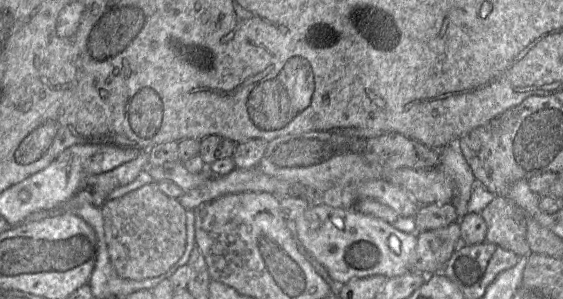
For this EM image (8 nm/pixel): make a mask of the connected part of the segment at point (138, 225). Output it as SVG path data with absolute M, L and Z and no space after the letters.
M156 182L145 184L114 200L106 200L100 208L104 217L104 242L120 277L136 281L158 277L183 256L187 242L186 209L178 199L160 191Z

